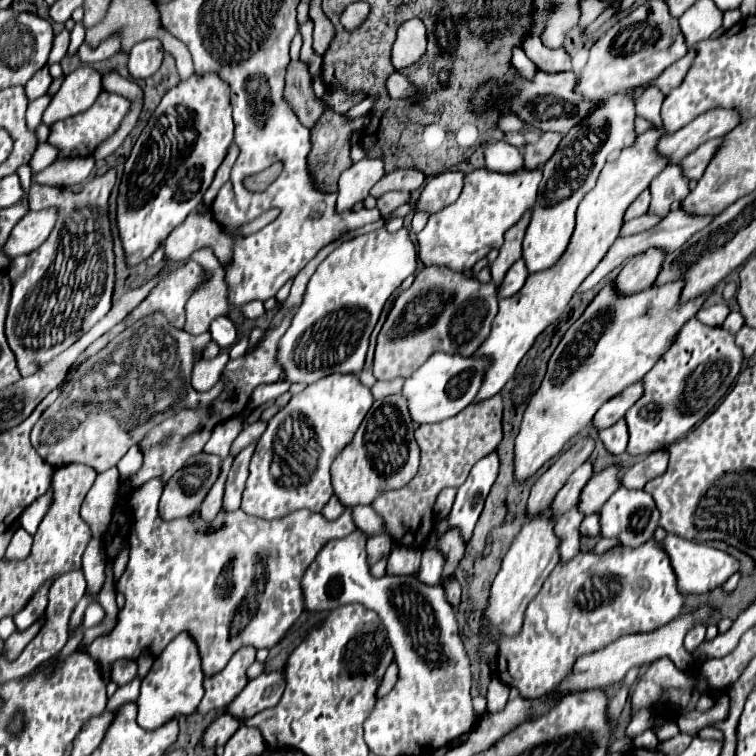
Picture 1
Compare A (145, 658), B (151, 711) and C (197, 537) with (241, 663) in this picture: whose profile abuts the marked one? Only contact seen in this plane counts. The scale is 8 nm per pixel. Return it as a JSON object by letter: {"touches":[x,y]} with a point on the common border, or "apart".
{"A":"apart","B":{"touches":[203,695]},"C":{"touches":[232,656]}}

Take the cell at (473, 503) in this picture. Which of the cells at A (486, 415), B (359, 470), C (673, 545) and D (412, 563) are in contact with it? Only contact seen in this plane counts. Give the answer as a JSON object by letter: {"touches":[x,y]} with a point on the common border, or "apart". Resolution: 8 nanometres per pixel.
{"A":{"touches":[474,464]},"B":"apart","C":"apart","D":"apart"}

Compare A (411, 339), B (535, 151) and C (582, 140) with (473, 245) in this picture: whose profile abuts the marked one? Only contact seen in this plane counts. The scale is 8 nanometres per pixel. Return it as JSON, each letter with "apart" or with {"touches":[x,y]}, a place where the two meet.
{"A":{"touches":[445,266]},"B":{"touches":[531,168]},"C":{"touches":[538,188]}}

